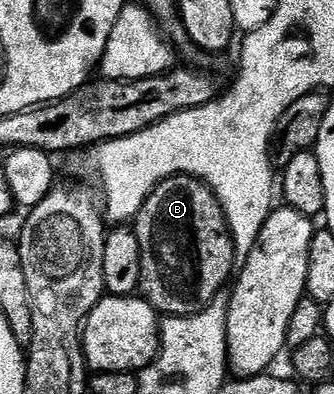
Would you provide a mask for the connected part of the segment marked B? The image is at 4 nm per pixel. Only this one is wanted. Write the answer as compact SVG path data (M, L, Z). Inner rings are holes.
M170 175L157 184L147 194L147 200L135 216L133 230L141 245L139 291L142 298L164 316L196 315L198 311L205 310L211 302L220 298L222 291L219 290L228 286L236 270L235 246L223 204L203 180L194 179L192 175Z

